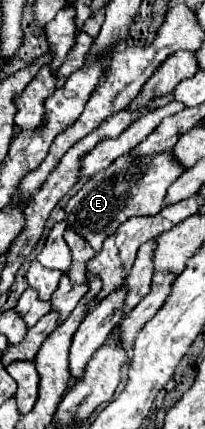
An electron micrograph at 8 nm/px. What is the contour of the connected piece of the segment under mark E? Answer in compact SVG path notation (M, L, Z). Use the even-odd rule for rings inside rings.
M164 150L162 154L154 156L124 154L122 158L114 160L114 166L94 174L94 178L90 178L78 190L78 194L70 198L66 206L66 220L70 222L70 228L78 230L78 234L82 234L90 246L100 252L104 240L128 218L158 214L164 206L166 190L184 170L186 168L182 168L182 164L174 158L172 150Z

